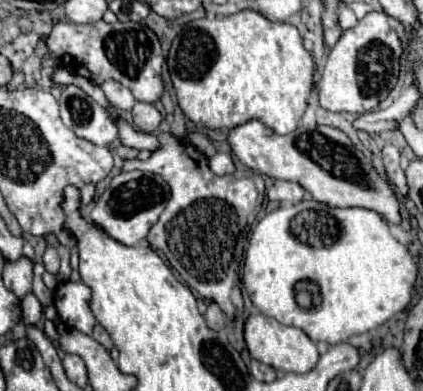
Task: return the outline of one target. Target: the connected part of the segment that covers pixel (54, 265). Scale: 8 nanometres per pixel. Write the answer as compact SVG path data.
M47 246L45 254L43 254L43 264L45 264L47 272L57 274L57 270L59 270L59 254L57 254L57 250L53 246Z

